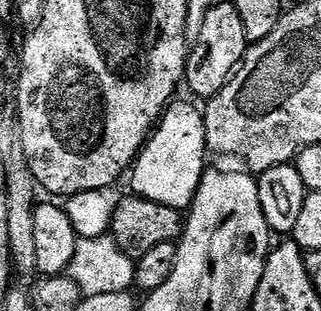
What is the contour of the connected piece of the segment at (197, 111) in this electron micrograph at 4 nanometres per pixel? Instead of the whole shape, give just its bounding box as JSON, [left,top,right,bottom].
[131,99,208,210]

